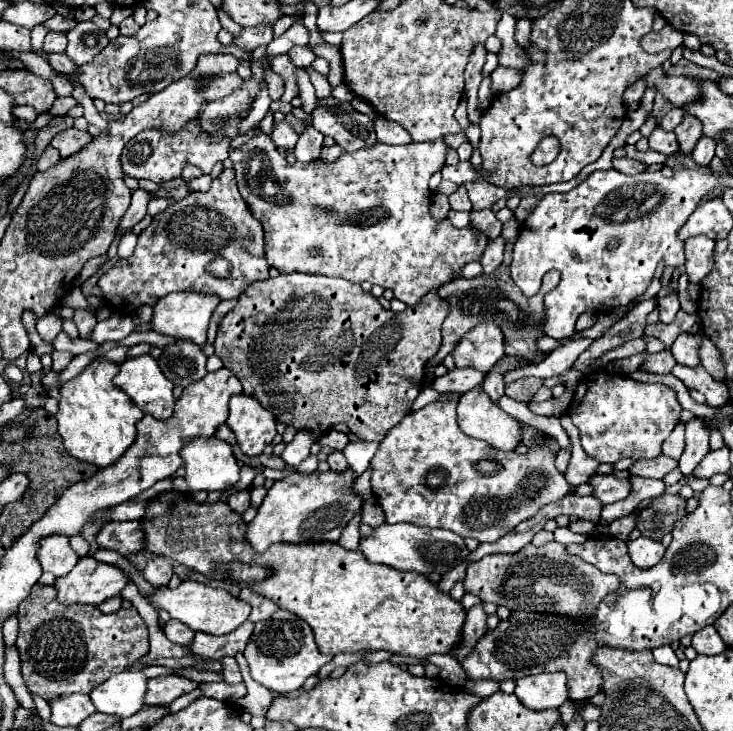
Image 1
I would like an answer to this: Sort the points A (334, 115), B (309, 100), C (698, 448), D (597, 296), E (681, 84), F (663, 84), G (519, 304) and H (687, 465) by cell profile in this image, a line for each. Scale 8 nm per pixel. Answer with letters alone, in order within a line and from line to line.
A
B
C H
D
E F
G

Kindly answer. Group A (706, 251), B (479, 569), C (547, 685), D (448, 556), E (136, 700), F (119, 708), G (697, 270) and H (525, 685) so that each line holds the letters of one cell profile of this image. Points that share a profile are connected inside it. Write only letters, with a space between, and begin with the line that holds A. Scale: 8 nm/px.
A G
B
C H
D
E F

